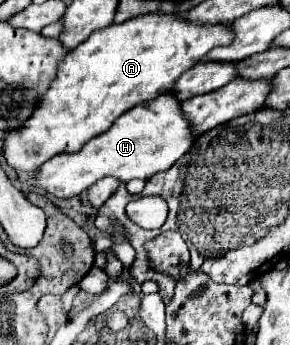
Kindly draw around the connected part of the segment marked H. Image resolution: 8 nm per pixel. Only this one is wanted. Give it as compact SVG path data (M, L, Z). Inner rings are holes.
M171 92L161 94L143 106L123 112L107 132L85 142L79 152L59 154L57 158L47 160L29 184L55 198L73 198L105 176L115 176L121 182L129 182L133 178L149 180L157 172L169 170L183 154L189 152L193 142L195 138L191 138L189 122L183 118L181 104Z

